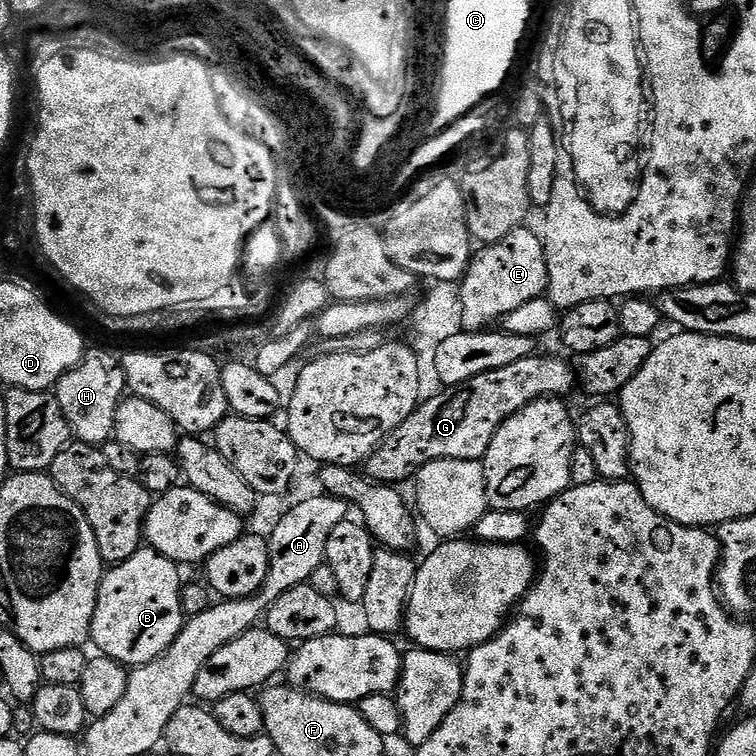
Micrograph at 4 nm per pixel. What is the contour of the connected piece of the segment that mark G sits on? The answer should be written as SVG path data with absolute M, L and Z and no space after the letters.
M533 354L510 366L478 374L465 384L445 387L444 392L425 399L368 457L369 481L400 486L403 480L411 481L422 466L435 460L483 461L494 434L522 406L545 398L564 398L571 388L577 387L573 365L556 356Z

